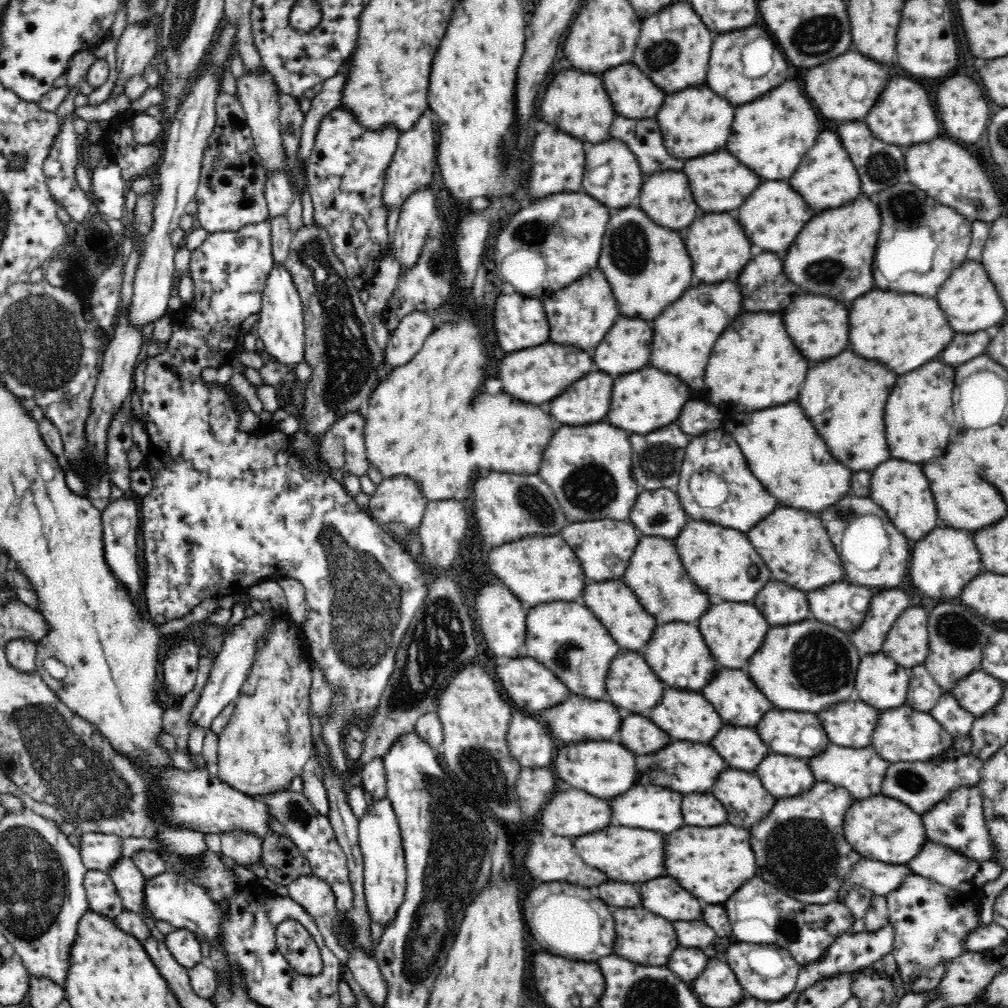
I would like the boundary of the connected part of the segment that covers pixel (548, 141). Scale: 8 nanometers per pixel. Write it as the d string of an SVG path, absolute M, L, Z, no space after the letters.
M546 124L532 144L532 162L530 162L530 178L528 178L530 184L528 188L532 196L542 198L556 192L564 193L564 190L568 193L583 192L586 162L584 142L580 142L580 138L564 132L555 124Z

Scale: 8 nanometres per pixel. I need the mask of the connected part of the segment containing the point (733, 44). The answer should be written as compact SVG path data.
M748 26L748 30L734 29L722 32L715 32L715 39L713 40L712 54L710 56L710 70L706 77L706 84L710 84L710 88L716 91L716 94L722 96L728 96L734 104L744 104L744 102L750 102L756 98L756 94L762 90L766 92L766 78L748 78L745 74L742 74L743 65L741 64L741 46L744 46L745 42L748 42L748 38L756 38L756 34L762 34L764 38L768 38L768 30L762 26Z

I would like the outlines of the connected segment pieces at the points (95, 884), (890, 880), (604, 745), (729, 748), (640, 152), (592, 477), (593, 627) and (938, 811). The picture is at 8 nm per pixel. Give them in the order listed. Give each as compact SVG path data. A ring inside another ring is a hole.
M88 869L84 886L89 907L94 911L112 920L126 911L122 897L118 894L116 885L107 871Z
M862 858L856 862L847 881L844 882L839 898L843 902L844 893L854 885L860 885L871 890L874 895L886 896L894 890L898 890L904 880L913 874L908 865L889 865L885 862L874 862L873 860Z
M610 740L596 742L578 742L562 748L554 760L554 770L562 780L574 788L586 790L598 798L614 798L624 794L636 784L636 754L622 744Z
M724 726L712 742L720 752L720 756L732 768L740 768L740 770L754 770L770 754L760 734L752 728Z
M616 116L610 129L610 136L622 138L624 142L628 142L628 146L632 146L632 151L636 152L636 159L640 163L640 169L644 172L680 170L685 164L686 160L682 158L652 156L652 150L654 152L667 151L657 118L634 120L626 116Z
M610 422L560 428L544 452L540 477L556 492L569 522L603 518L628 520L641 490L634 477L630 433Z
M552 602L544 606L534 606L528 612L528 638L526 638L528 656L544 662L554 674L560 674L560 680L576 694L586 694L588 698L604 698L608 700L606 692L606 678L612 660L622 652L614 638L608 634L608 628L594 616L592 610L578 602Z
M963 787L950 793L943 802L922 814L929 841L954 850L973 861L986 863L996 861L1000 849L988 829L983 808L983 799L977 787Z

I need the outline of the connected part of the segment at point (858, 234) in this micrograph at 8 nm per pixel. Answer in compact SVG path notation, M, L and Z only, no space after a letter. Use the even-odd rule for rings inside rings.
M860 196L846 206L824 210L822 214L812 218L812 222L808 222L808 226L798 234L796 242L788 250L784 270L798 284L800 292L828 295L829 298L844 302L854 300L874 288L872 270L880 228L880 206L868 196ZM850 270L858 270L856 280L850 278Z

